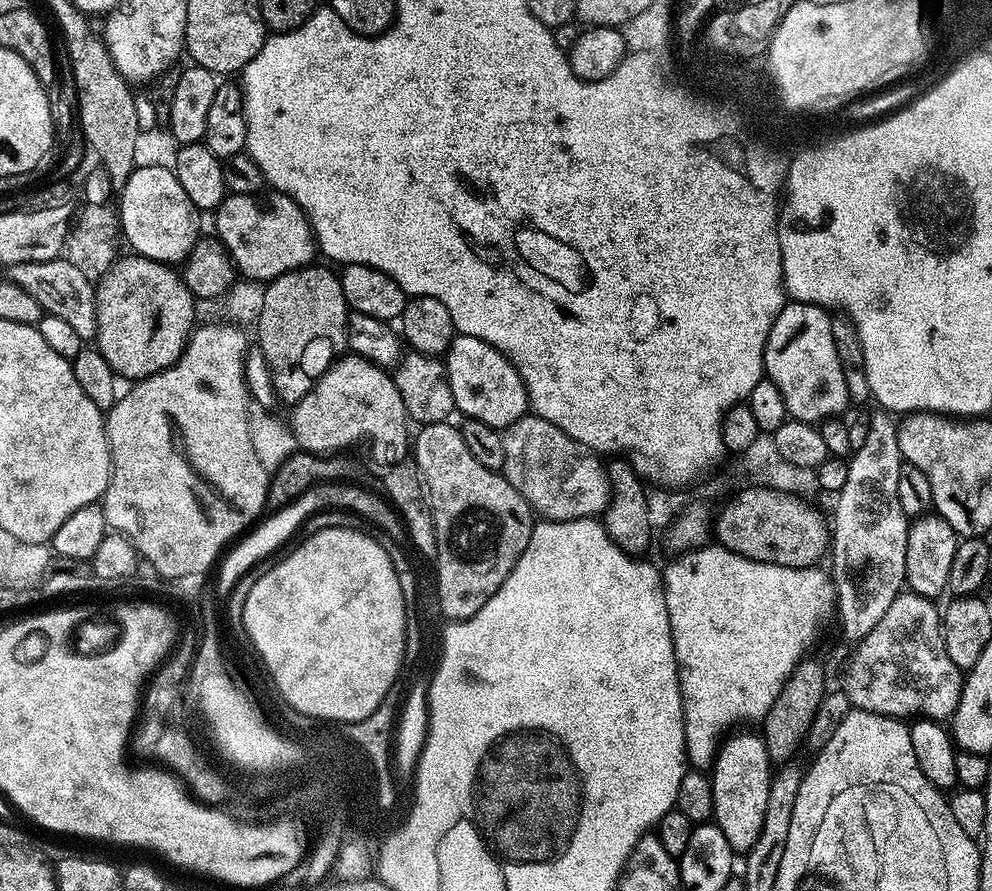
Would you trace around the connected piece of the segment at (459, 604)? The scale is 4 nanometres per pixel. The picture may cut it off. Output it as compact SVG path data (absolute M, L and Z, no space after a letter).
M452 422L442 424L426 424L414 436L415 467L430 497L432 521L438 542L438 554L434 557L436 564L436 596L440 599L440 608L449 617L449 621L468 620L506 582L506 578L514 570L522 550L530 542L530 534L534 523L531 506L510 486L510 482L500 472L490 470L470 454L466 442L462 442L459 427Z

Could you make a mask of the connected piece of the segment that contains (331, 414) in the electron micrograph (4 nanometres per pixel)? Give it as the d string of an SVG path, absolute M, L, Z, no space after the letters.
M355 354L341 355L333 359L332 364L316 380L318 390L310 398L303 397L302 406L298 412L290 412L290 427L297 445L303 451L317 454L336 454L355 442L359 436L369 436L372 439L372 456L383 466L405 463L410 452L410 432L408 436L408 411L402 402L402 394L398 394L395 379L378 364L372 364L366 358Z

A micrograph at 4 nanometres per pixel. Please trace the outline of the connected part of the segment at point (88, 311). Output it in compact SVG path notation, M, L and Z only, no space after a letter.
M63 258L48 261L22 262L7 265L7 279L11 283L26 290L43 311L54 318L62 318L70 322L74 330L85 342L96 338L96 290L93 281L86 278L77 267Z

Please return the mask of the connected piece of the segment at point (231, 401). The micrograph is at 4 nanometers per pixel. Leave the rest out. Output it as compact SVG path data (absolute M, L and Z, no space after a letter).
M228 322L219 323L208 324L205 328L197 327L189 336L184 353L178 357L174 364L160 372L155 372L152 376L135 381L129 387L132 389L125 396L123 393L117 399L116 405L107 409L106 412L104 433L108 436L108 449L112 455L112 473L106 493L108 523L114 526L115 531L123 532L131 540L141 557L148 560L149 566L166 578L177 578L184 574L198 572L205 573L212 562L212 556L219 557L241 533L253 527L252 516L259 517L261 515L261 513L259 514L260 504L262 508L262 502L268 499L268 489L264 486L264 472L258 470L258 456L254 454L254 446L248 429L250 410L246 408L248 395L244 385L244 357L250 347L250 341L236 329L239 327Z

